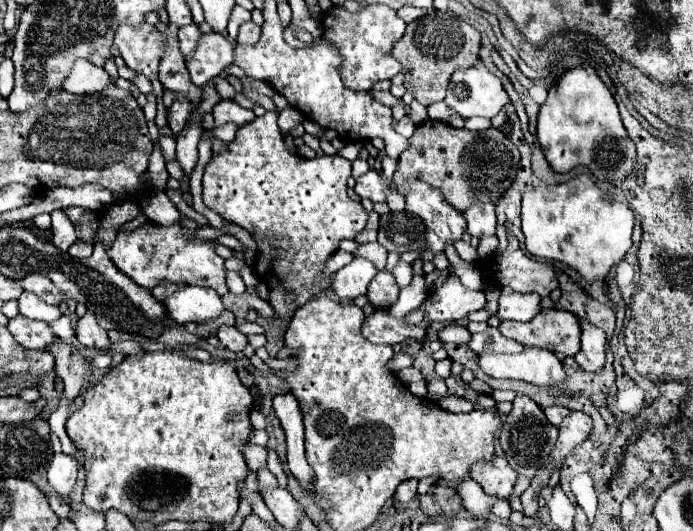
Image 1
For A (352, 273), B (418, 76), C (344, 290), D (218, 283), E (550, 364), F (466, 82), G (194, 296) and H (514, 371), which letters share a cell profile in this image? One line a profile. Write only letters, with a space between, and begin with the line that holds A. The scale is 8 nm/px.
A C
B
D
E H
F
G

